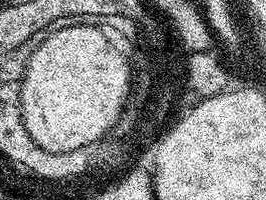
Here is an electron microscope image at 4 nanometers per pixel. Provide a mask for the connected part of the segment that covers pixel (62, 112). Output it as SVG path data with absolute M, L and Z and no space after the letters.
M70 30L53 42L50 50L38 50L36 56L38 63L33 63L28 78L30 95L25 95L24 110L39 145L54 152L73 152L74 146L87 146L122 122L130 94L134 94L134 66L106 42L102 30Z

